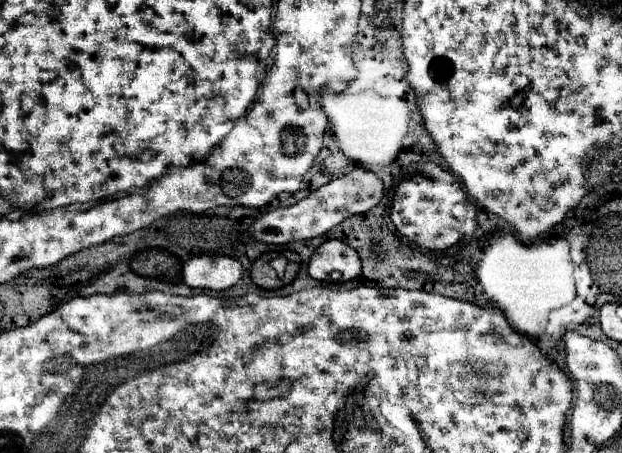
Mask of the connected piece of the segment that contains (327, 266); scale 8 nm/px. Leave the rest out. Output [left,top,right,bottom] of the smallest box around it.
[308,239,362,283]

